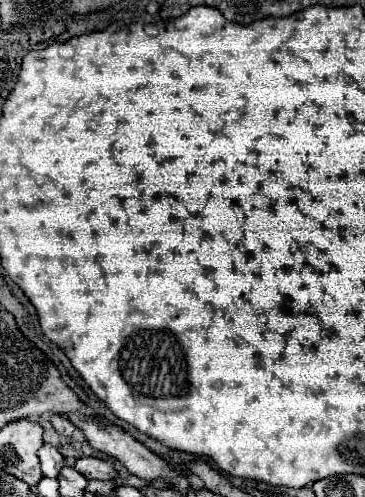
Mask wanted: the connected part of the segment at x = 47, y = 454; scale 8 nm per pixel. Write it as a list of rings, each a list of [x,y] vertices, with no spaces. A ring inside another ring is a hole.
[[[43,445],[39,449],[39,459],[41,459],[41,469],[43,469],[43,475],[45,477],[57,477],[61,467],[65,465],[65,459],[63,455],[53,447],[53,445]]]

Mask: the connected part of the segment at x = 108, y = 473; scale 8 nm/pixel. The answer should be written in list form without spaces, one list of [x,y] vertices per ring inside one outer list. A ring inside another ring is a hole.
[[[81,457],[81,459],[77,459],[75,469],[87,481],[91,481],[91,479],[105,479],[105,481],[109,481],[109,479],[117,477],[115,467],[111,463],[107,463],[107,461],[103,461],[103,459],[97,459],[97,457]]]

